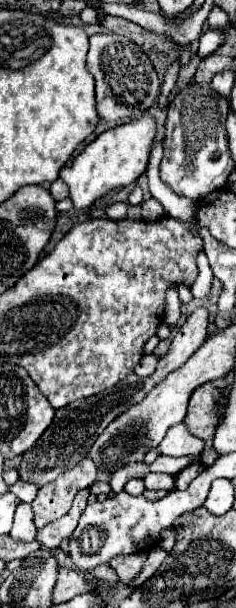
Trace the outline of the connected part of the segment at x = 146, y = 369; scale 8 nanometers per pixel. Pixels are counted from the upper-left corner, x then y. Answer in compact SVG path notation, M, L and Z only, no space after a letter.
M146 355L146 357L142 357L142 361L138 363L138 369L134 373L140 375L140 377L148 377L156 371L156 365L158 365L158 357L156 355Z

